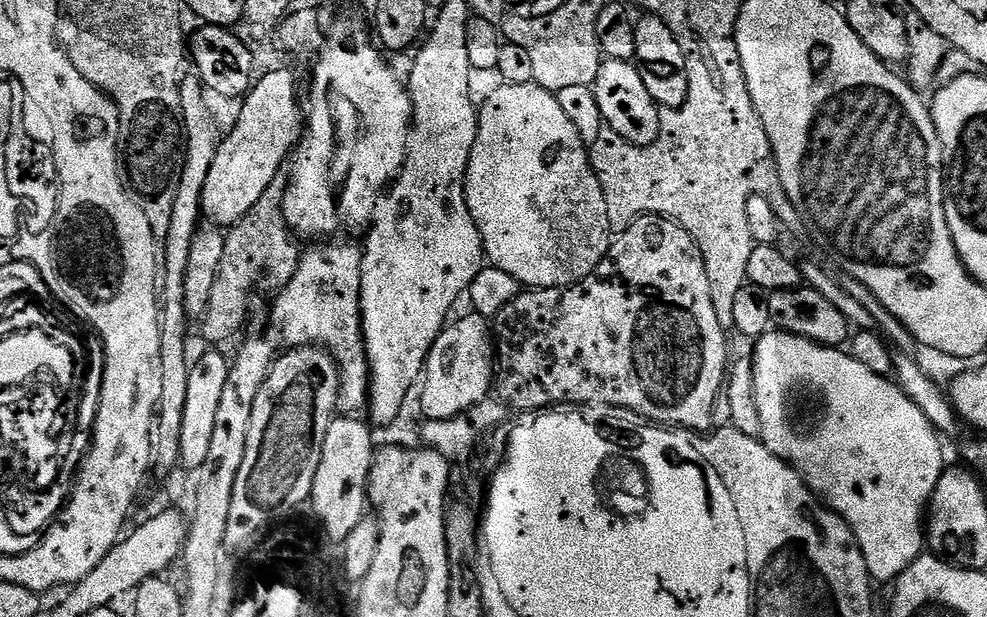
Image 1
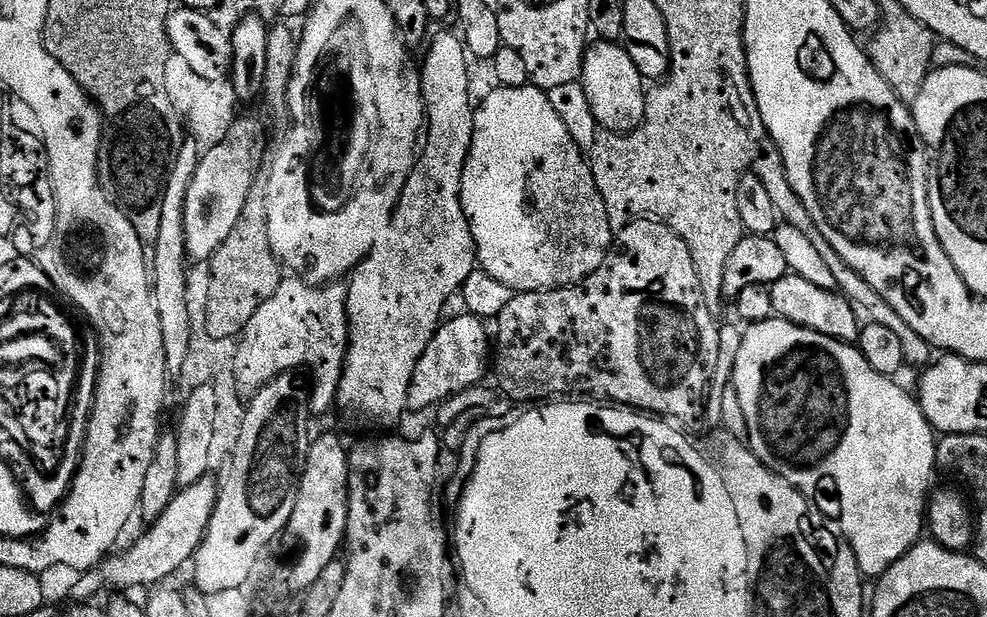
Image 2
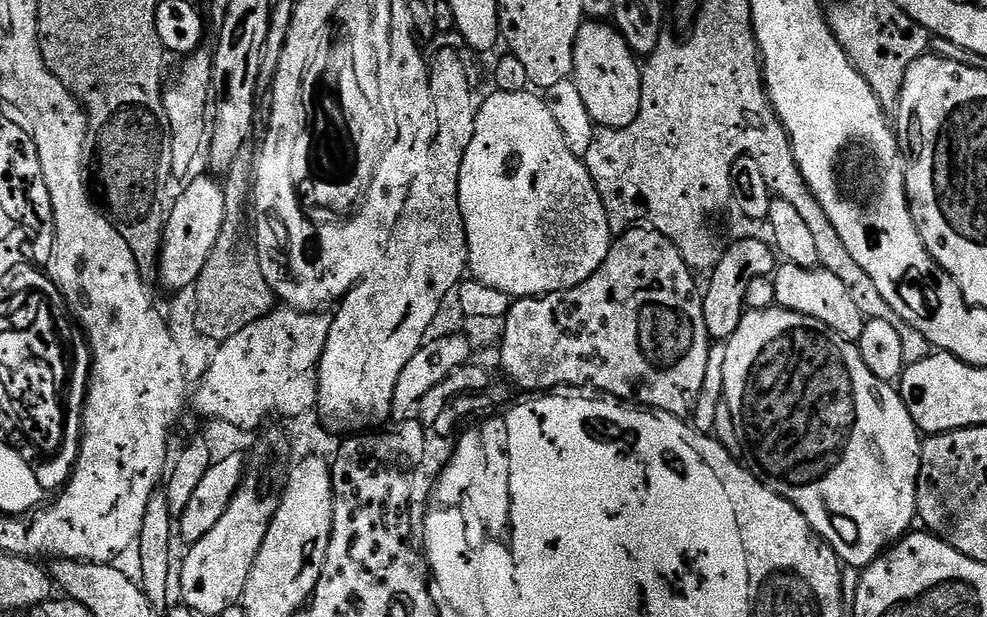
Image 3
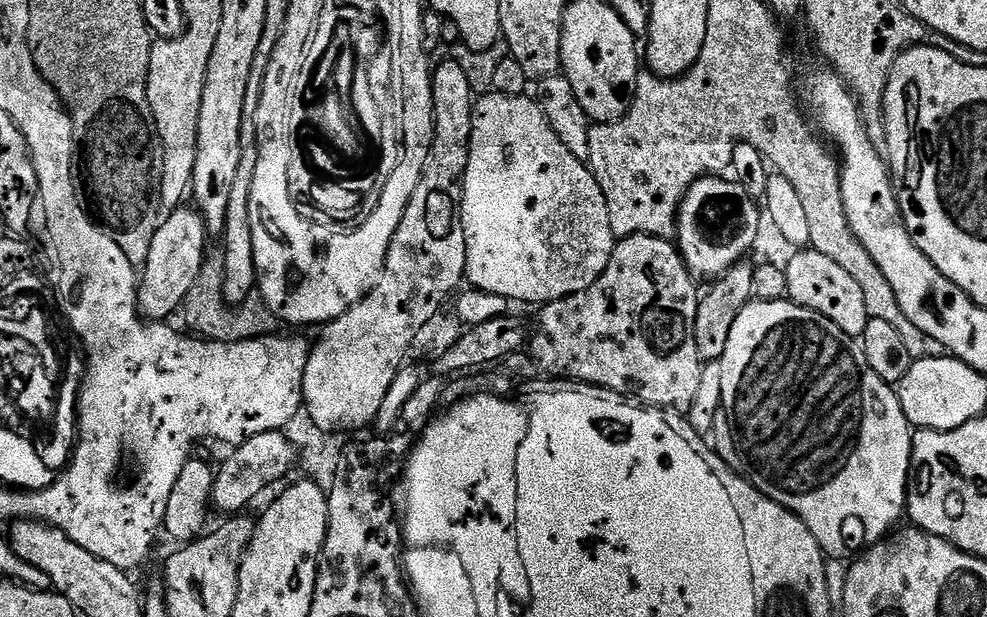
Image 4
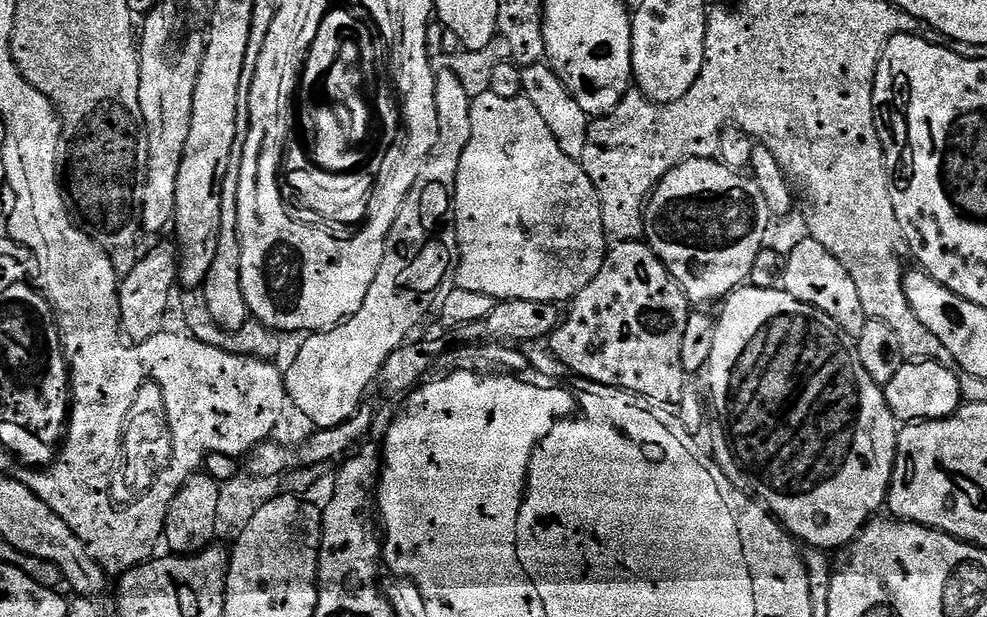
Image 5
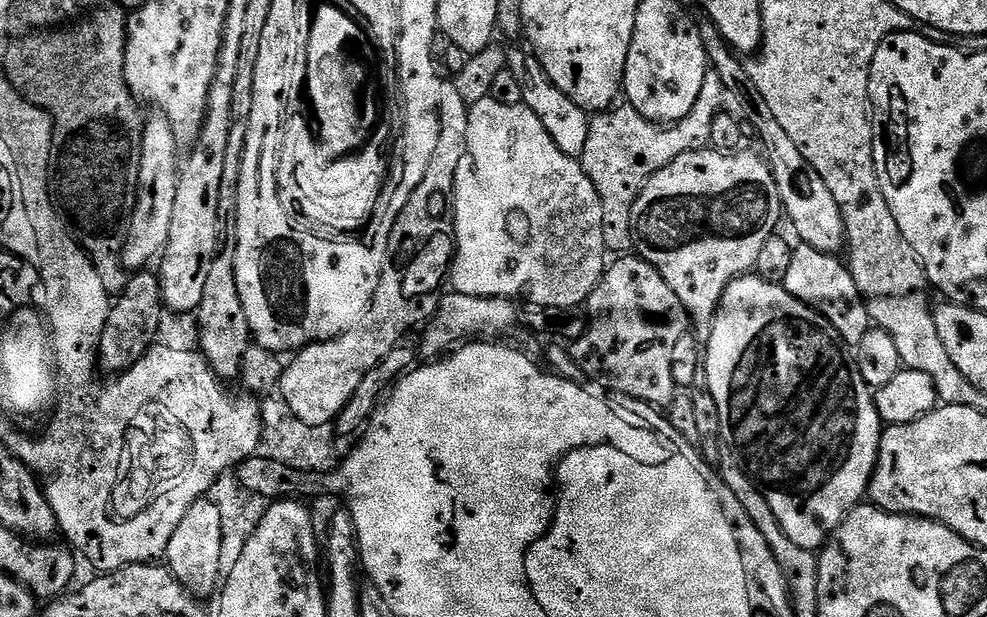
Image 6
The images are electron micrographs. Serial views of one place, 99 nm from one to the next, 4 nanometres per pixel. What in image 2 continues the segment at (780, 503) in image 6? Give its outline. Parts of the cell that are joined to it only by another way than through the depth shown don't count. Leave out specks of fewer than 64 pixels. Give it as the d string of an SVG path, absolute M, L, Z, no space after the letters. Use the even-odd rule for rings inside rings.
M773 318L763 320L746 327L746 338L742 338L742 350L738 350L738 362L734 366L731 385L736 388L738 403L742 406L742 418L745 420L745 430L748 431L746 443L754 455L769 468L770 471L782 477L808 499L809 504L817 513L825 516L827 523L838 533L845 544L852 548L854 558L860 567L860 574L865 578L879 578L894 566L915 544L921 543L926 532L926 509L930 499L932 472L936 467L937 433L924 417L917 397L912 396L904 388L896 385L897 381L890 376L878 374L870 362L861 354L859 347L843 344L840 340L830 338L826 334L818 334L818 330L810 330L806 326L798 326L789 320Z

